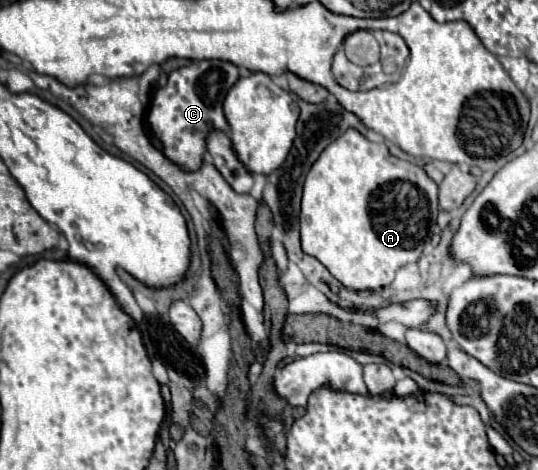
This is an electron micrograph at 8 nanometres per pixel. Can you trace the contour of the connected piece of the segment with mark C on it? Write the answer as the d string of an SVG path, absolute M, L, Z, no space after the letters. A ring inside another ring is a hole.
M199 60L169 74L167 86L157 90L147 120L153 134L163 144L163 154L185 170L197 170L205 154L205 138L211 128L227 130L223 100L229 88L239 80L239 68L223 60Z

